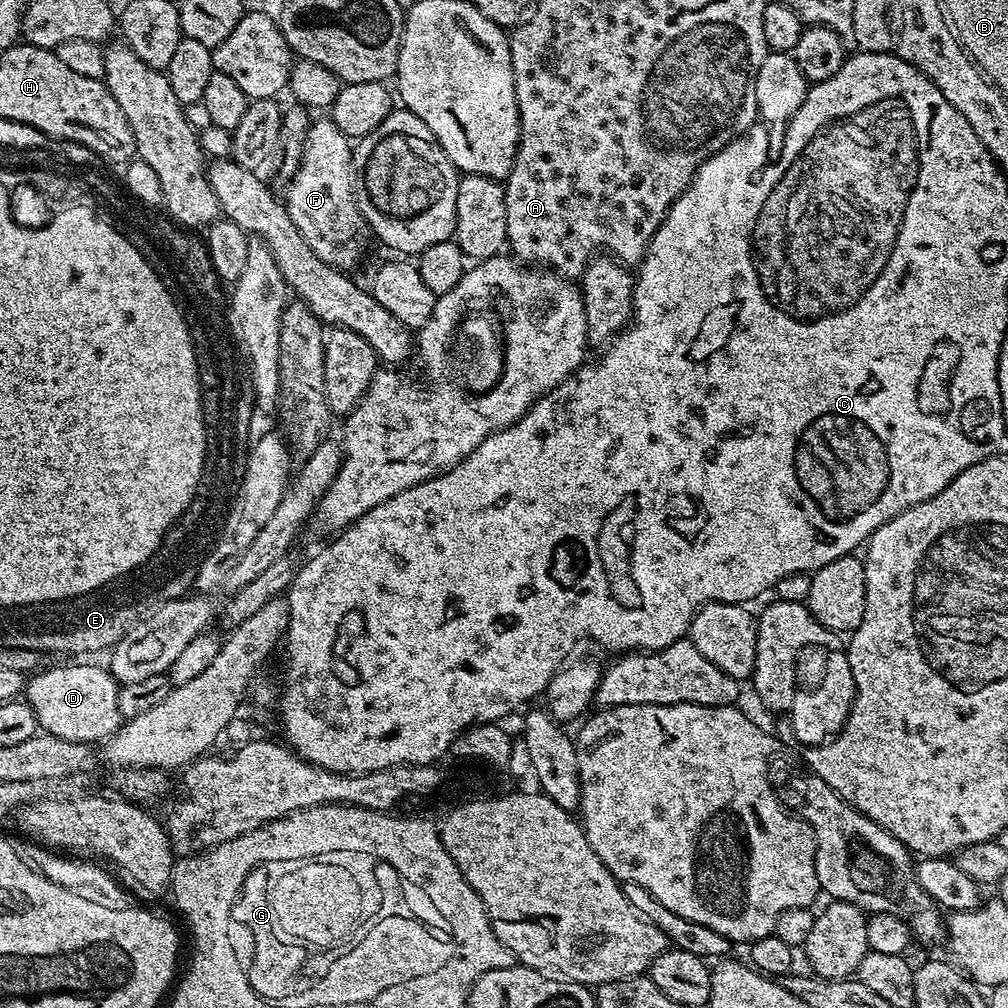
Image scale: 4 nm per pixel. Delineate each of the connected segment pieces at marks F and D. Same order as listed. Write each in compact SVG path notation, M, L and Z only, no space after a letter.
M331 118L313 119L308 126L308 138L304 142L304 152L300 163L295 165L292 181L282 194L294 226L306 238L310 250L322 262L332 268L339 268L348 274L364 260L368 252L370 229L354 194L352 185L352 150L349 137L334 126Z
M84 662L68 663L72 664L61 663L55 668L46 668L35 673L26 684L26 702L34 710L37 725L47 735L96 746L99 740L107 741L111 738L122 723L118 710L119 687L107 667L99 668L96 664L80 664Z

